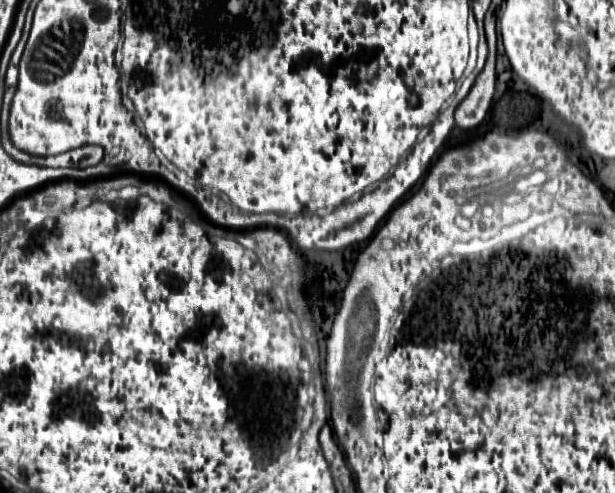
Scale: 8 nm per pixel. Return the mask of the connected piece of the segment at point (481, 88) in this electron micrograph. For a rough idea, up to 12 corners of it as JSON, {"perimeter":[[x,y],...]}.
{"perimeter":[[487,14],[487,63],[471,93],[455,109],[455,125],[477,127],[493,103],[496,85],[496,17]]}

